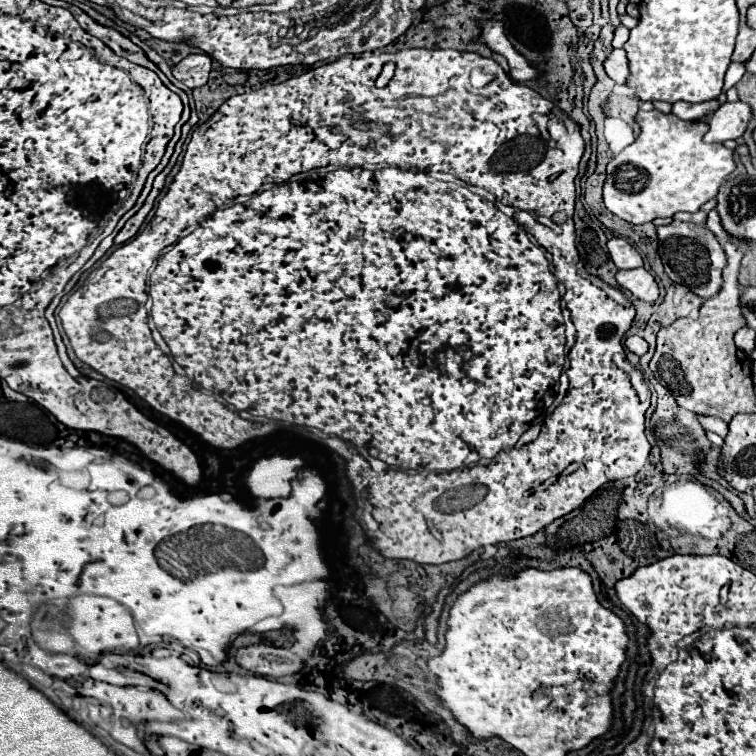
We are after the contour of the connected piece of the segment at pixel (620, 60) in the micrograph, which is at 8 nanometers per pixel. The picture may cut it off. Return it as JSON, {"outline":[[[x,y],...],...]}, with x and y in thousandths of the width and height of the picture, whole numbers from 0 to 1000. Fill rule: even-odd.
{"outline":[[[811,65],[806,70],[806,75],[800,78],[798,83],[803,99],[813,107],[813,110],[827,110],[829,107],[829,75],[827,75],[827,67],[824,65]]]}

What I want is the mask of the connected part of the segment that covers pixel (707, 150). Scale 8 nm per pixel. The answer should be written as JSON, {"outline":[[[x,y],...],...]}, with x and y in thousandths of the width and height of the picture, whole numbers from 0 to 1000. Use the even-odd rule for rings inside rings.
{"outline":[[[869,144],[845,147],[840,155],[848,176],[843,184],[827,194],[816,208],[811,208],[803,218],[803,237],[798,247],[798,266],[808,282],[816,287],[848,298],[864,292],[869,287],[890,287],[896,279],[925,279],[930,269],[943,263],[951,247],[962,239],[962,231],[970,229],[972,213],[970,200],[954,189],[933,189],[930,179],[935,176],[935,163],[930,160],[901,160],[890,149],[880,152]]]}

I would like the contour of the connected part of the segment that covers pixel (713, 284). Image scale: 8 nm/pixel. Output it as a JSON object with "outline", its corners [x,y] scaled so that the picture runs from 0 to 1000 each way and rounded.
{"outline":[[[890,292],[888,298],[869,300],[869,313],[872,313],[872,337],[877,343],[885,366],[901,366],[903,377],[909,377],[930,396],[940,396],[943,390],[951,388],[951,380],[956,374],[954,358],[962,351],[962,340],[948,313],[933,298]]]}

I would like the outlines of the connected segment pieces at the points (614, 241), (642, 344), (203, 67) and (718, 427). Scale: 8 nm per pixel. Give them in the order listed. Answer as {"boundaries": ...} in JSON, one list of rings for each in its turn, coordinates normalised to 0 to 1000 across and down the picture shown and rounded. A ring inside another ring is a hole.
{"boundaries":[[[[808,313],[803,319],[803,329],[808,337],[808,345],[816,351],[816,356],[840,356],[851,353],[851,343],[843,335],[843,329],[824,313]]],[[[843,443],[829,446],[829,448],[827,448],[827,459],[829,459],[832,464],[837,464],[840,470],[845,470],[845,472],[856,467],[856,451],[853,451],[851,446],[843,446]]],[[[269,70],[250,73],[237,86],[229,89],[231,104],[237,104],[250,118],[261,118],[261,115],[274,112],[276,97],[279,97],[279,75],[269,73]]],[[[925,549],[922,554],[925,554],[925,560],[930,562],[933,570],[943,570],[951,578],[962,575],[962,560],[956,554],[951,554],[951,552],[935,552],[935,549]]]]}

